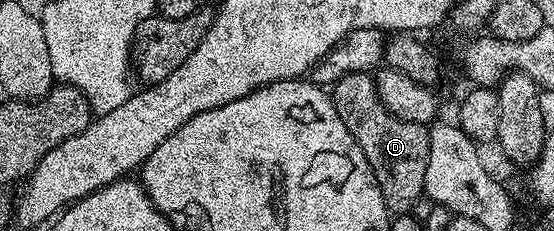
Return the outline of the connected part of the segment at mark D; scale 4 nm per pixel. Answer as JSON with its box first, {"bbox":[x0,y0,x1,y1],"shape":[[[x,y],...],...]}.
{"bbox":[330,73,430,213],"shape":[[[369,73],[346,74],[331,85],[330,95],[338,110],[338,118],[342,118],[346,130],[350,130],[350,134],[358,142],[362,154],[366,154],[366,162],[370,162],[370,170],[374,170],[374,178],[382,190],[382,198],[386,202],[389,213],[411,213],[416,203],[424,196],[426,162],[430,154],[428,128],[422,124],[406,122],[402,118],[390,114],[390,110],[386,110],[386,106],[382,106],[376,93],[376,81]]]}

